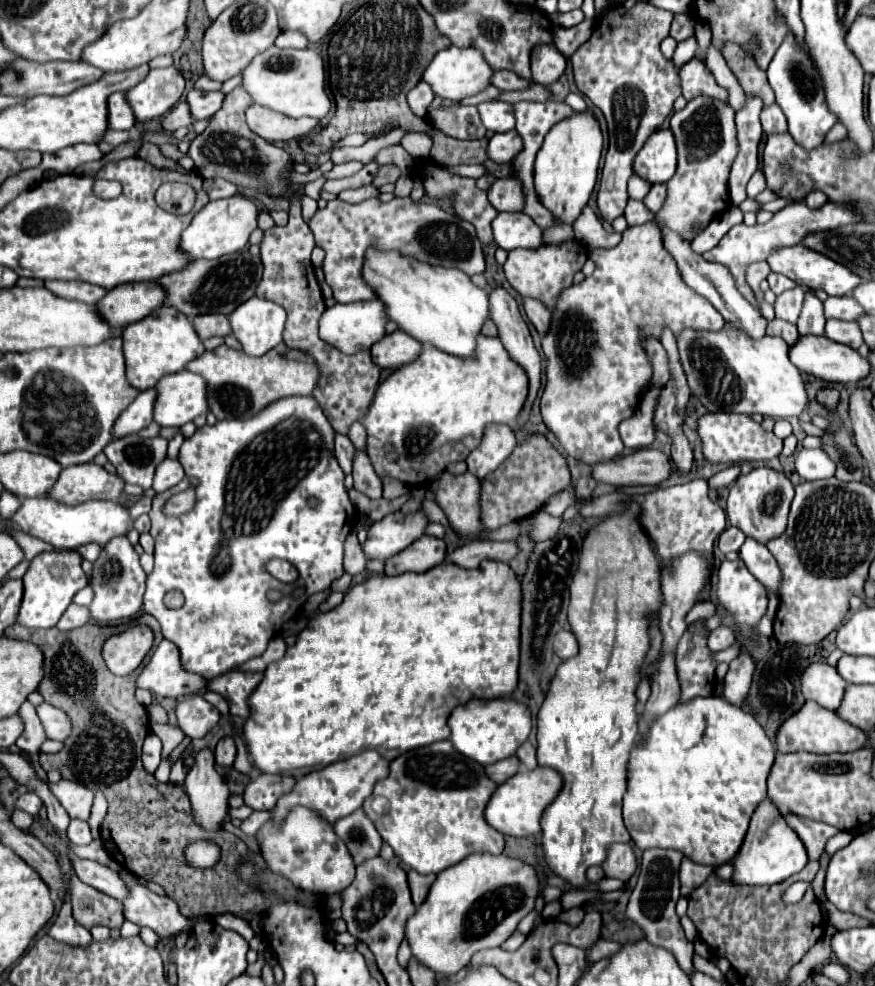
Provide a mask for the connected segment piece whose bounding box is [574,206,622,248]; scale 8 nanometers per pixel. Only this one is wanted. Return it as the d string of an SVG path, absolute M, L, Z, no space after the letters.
M584 206L580 216L574 220L576 240L588 248L614 248L620 242L620 234L608 234L602 228L602 220L590 206Z

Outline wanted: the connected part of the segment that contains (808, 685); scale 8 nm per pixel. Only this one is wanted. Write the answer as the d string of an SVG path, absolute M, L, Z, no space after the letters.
M810 664L804 668L800 684L806 700L814 700L816 704L830 710L836 710L840 706L846 686L840 674L836 674L836 670L828 664Z

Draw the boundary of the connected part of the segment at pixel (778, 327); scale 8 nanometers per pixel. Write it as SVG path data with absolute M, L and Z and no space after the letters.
M774 318L774 320L770 320L770 322L768 322L766 334L776 334L776 336L784 338L790 346L798 340L798 330L796 330L796 324L790 324L790 322L780 320L780 318Z

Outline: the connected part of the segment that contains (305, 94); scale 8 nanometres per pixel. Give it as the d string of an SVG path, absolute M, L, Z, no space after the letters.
M268 48L264 54L256 56L246 70L242 72L242 86L252 94L256 104L268 106L276 112L290 114L294 118L312 116L324 118L330 108L332 100L326 92L326 68L324 60L314 50L282 50L282 48Z

